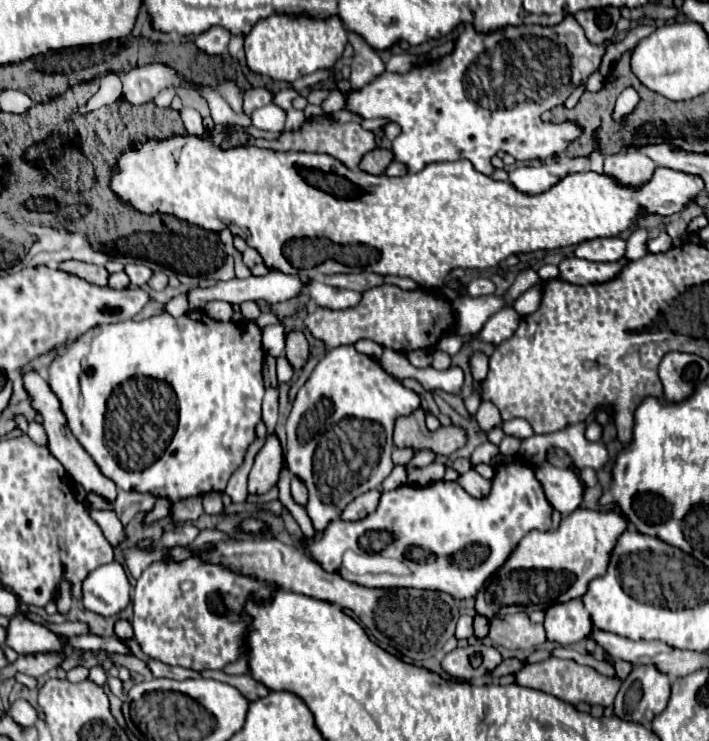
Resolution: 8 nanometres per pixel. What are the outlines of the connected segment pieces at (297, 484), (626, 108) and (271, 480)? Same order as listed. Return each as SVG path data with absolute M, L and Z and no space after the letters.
M292 478L292 498L300 506L306 506L306 502L308 502L308 490L298 478Z
M626 88L620 98L616 100L616 118L624 118L626 114L630 114L636 108L636 102L640 100L640 96L636 94L636 90Z
M272 434L268 436L264 448L256 454L254 466L248 476L248 492L266 494L278 482L280 466L282 466L282 446L280 440Z

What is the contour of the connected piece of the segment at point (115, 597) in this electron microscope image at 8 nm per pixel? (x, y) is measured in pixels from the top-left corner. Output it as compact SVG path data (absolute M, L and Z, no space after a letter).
M118 562L98 566L82 580L82 606L90 612L112 616L130 602L130 582Z

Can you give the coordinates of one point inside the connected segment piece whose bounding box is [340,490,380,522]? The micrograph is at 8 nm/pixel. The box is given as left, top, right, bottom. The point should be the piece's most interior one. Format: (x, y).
(366, 503)

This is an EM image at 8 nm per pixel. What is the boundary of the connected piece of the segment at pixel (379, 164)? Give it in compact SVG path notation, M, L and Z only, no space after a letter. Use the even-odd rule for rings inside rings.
M376 148L372 152L368 152L362 162L360 162L360 170L368 172L368 174L384 174L384 170L388 168L388 164L394 160L392 150L386 148Z

